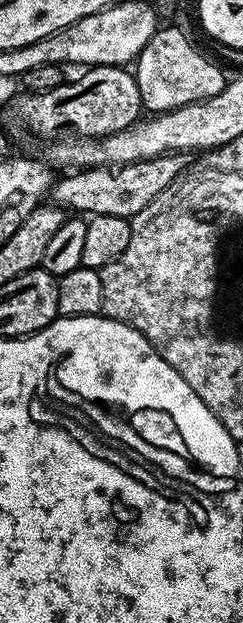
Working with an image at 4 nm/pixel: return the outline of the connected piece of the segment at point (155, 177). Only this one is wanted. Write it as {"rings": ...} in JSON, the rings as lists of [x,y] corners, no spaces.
{"rings":[[[169,153],[153,159],[123,163],[117,167],[76,169],[61,174],[64,176],[61,179],[59,176],[53,182],[50,199],[55,206],[68,213],[79,213],[84,217],[109,215],[130,221],[142,213],[142,209],[146,209],[146,205],[150,205],[150,201],[154,201],[154,197],[158,197],[158,193],[162,193],[170,181],[177,179],[188,168],[189,162],[187,154]]]}

